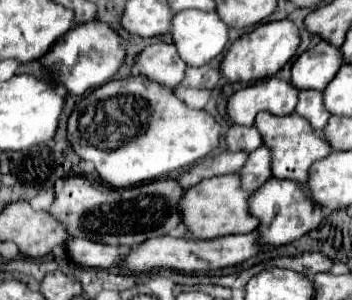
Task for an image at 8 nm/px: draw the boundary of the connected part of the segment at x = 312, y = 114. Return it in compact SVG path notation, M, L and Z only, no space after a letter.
M301 90L295 112L311 122L315 134L323 132L323 128L329 122L329 116L331 116L331 114L327 114L327 108L323 106L323 92L319 92L319 90Z

